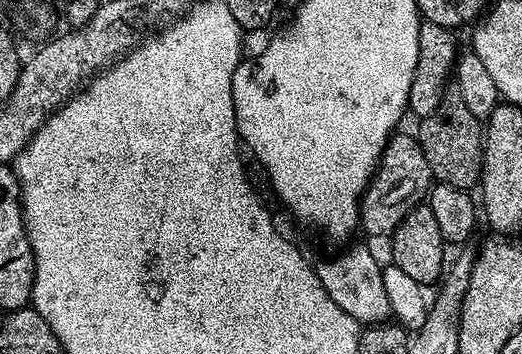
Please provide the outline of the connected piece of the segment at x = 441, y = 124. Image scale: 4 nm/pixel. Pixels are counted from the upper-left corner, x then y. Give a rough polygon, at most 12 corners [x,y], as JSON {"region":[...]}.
{"region":[[457,91],[417,122],[434,181],[482,180],[484,125]]}

